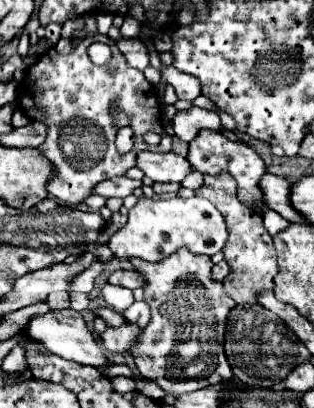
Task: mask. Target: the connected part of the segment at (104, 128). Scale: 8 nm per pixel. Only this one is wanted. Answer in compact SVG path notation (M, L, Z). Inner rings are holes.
M81 17L69 19L67 27L61 31L61 39L55 47L45 51L37 61L27 69L23 81L17 89L17 101L23 113L31 121L41 121L47 125L45 143L39 145L39 153L49 159L55 167L55 173L47 181L49 197L57 199L61 205L77 205L83 203L87 195L91 195L93 187L117 175L125 175L129 167L135 165L135 155L139 151L171 151L171 137L165 133L159 117L159 101L155 97L153 85L147 83L141 71L127 67L123 55L119 55L117 43L111 41L107 35L91 35L87 33L79 47L71 47L71 35L77 29L83 29L85 21ZM93 41L109 43L113 51L113 59L109 67L95 65L89 55L87 47ZM149 91L149 97L147 97ZM111 101L117 101L119 113L115 117L109 115ZM123 125L131 125L135 133L133 151L121 155L115 149L115 131ZM145 133L159 133L161 143L149 145L145 143ZM61 137L61 143L59 143Z

